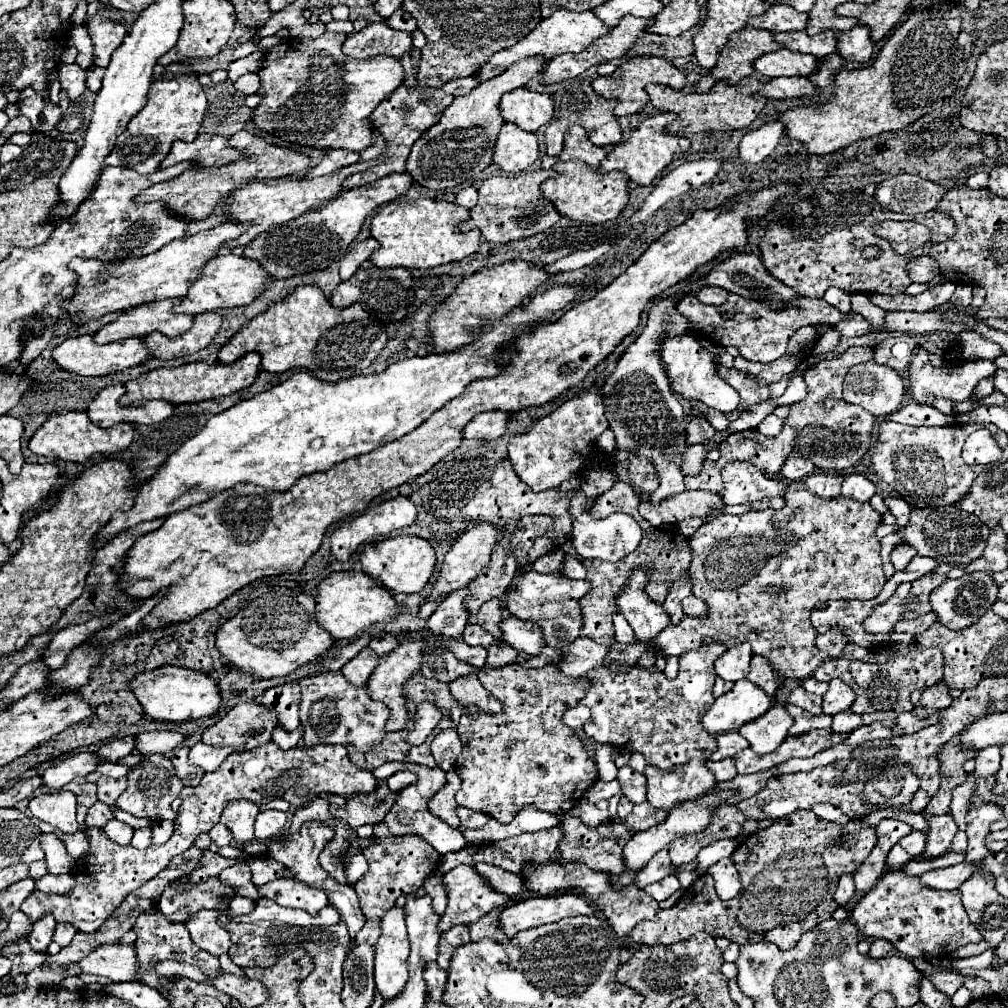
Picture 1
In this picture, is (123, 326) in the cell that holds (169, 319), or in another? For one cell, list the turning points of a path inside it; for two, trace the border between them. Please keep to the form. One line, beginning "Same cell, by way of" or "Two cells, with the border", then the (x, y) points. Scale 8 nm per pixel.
Same cell, by way of (145, 317)

